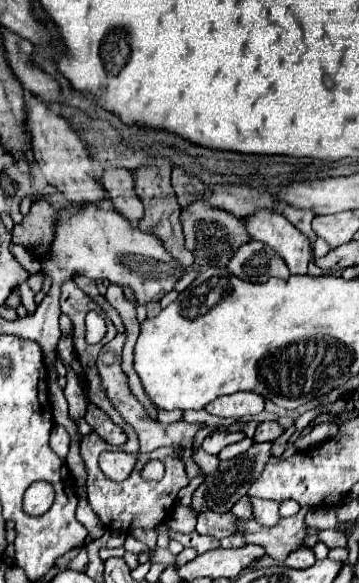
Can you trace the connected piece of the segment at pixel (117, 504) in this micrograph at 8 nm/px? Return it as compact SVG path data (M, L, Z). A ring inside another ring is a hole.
M95 431L83 436L80 440L80 453L83 463L85 463L85 469L87 469L87 497L89 497L91 509L95 511L99 521L107 529L115 529L115 531L123 531L123 533L129 533L133 529L153 529L159 523L163 523L169 517L169 513L177 501L177 493L189 485L189 477L187 477L185 463L181 461L181 457L169 447L159 447L151 453L141 455L141 459L129 479L115 483L115 481L107 479L99 467L99 455L106 448L111 448L111 446L103 441ZM151 459L159 459L161 463L165 463L165 477L161 481L145 481L141 477L143 467Z

